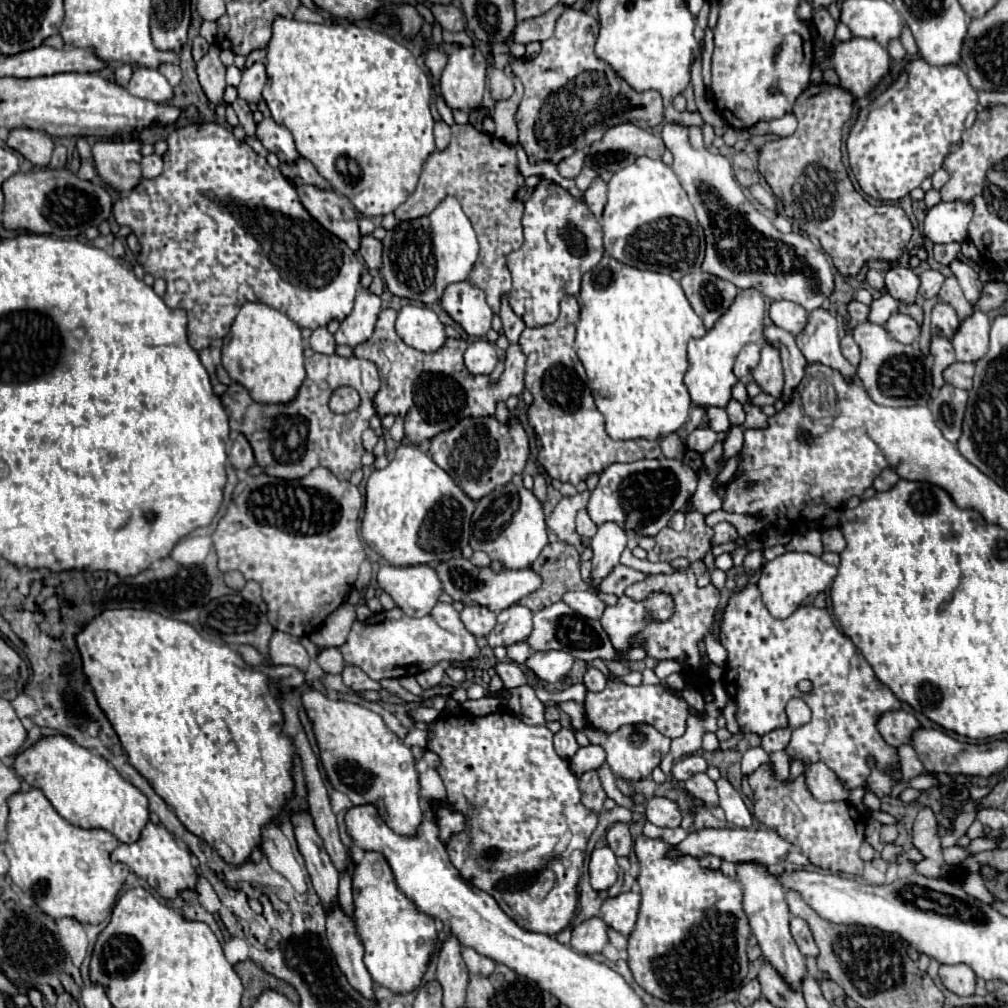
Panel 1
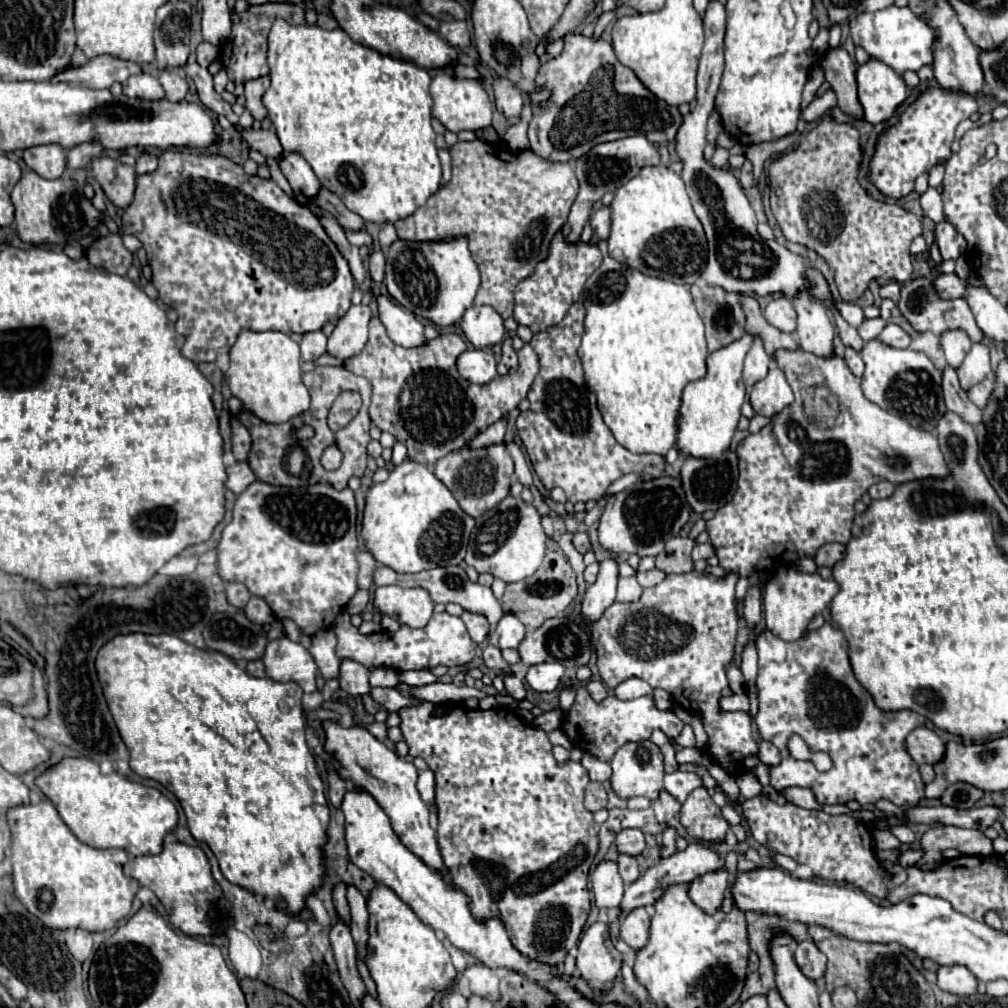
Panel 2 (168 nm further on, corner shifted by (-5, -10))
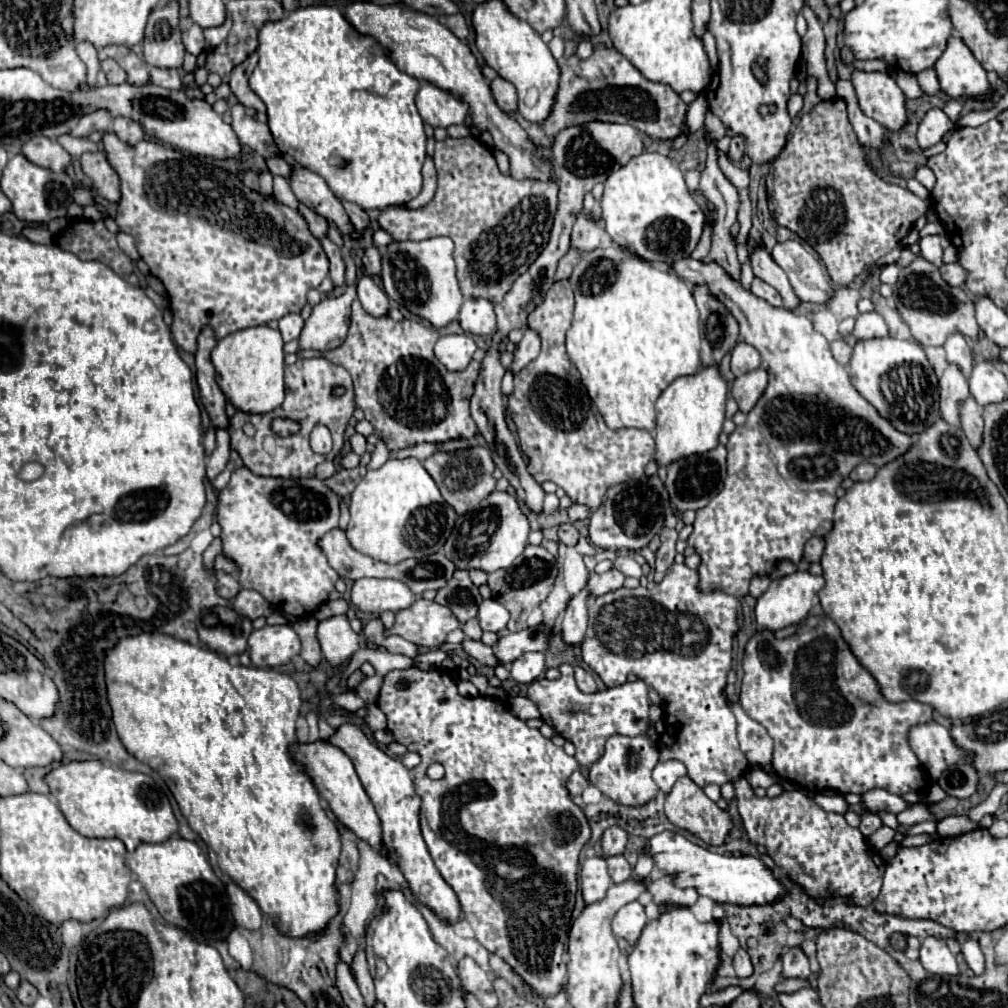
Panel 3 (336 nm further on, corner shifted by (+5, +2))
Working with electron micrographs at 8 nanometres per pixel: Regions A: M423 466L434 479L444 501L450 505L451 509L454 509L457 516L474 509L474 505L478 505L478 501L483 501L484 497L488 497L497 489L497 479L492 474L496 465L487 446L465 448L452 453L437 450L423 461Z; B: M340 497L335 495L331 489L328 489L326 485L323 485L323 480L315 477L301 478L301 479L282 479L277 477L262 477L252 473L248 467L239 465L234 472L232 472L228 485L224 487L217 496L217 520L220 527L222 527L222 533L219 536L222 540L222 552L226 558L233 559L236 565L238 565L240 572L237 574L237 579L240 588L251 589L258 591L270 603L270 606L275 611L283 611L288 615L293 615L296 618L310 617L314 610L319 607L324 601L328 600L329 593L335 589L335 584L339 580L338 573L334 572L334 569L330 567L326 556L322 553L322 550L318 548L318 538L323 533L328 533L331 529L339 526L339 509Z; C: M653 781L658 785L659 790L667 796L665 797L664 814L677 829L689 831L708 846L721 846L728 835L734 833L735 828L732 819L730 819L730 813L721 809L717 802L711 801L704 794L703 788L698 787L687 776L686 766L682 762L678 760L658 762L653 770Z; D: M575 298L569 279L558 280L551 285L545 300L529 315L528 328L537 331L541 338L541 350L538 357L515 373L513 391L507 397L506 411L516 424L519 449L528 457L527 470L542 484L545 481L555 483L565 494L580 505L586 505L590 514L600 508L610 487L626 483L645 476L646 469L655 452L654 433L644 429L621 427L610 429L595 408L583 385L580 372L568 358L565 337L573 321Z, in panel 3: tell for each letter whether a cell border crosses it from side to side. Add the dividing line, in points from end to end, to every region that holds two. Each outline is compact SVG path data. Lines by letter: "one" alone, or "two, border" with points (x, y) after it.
A: one
B: one
C: two, border (686, 776), (681, 776), (672, 785), (667, 796)
D: one

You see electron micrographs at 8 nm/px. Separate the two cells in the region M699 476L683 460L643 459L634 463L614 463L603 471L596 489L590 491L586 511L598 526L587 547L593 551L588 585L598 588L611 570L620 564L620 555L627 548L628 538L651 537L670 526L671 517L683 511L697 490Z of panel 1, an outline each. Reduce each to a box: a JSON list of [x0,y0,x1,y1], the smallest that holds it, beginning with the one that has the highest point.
[[586,459,699,538],[587,523,628,588]]

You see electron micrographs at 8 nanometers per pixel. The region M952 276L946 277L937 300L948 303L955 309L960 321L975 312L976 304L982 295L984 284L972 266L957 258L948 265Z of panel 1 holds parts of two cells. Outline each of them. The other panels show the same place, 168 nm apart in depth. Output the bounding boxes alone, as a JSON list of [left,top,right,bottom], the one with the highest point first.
[[948,258,984,309],[937,276,975,321]]

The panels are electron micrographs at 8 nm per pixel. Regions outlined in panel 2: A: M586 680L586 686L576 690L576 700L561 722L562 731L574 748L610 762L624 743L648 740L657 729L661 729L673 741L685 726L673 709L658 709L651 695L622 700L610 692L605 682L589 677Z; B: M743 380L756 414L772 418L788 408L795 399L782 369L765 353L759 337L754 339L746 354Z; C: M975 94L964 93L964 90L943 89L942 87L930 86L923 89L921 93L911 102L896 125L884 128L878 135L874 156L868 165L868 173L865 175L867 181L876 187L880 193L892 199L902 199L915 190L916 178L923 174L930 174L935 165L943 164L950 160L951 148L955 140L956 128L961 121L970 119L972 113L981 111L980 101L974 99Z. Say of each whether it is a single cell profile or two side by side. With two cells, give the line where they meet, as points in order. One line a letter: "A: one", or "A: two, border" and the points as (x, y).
A: two, border (586, 686), (587, 692), (597, 701), (611, 692)
B: two, border (772, 361), (768, 364), (768, 370), (765, 375), (749, 391)
C: one

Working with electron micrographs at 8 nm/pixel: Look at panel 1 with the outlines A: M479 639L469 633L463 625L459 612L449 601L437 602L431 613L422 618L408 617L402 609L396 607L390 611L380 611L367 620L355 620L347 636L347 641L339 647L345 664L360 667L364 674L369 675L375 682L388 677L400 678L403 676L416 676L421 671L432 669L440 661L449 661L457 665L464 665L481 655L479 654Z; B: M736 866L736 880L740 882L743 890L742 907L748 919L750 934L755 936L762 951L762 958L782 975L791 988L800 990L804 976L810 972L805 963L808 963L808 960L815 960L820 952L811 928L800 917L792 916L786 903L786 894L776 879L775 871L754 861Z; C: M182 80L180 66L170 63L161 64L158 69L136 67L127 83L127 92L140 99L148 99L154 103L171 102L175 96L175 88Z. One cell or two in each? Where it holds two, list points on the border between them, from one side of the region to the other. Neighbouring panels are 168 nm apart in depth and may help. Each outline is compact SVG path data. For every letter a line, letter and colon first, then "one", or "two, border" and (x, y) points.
A: one
B: two, border (792, 916), (789, 919), (790, 935), (798, 950), (808, 959)
C: two, border (158, 69), (166, 79), (174, 88)

